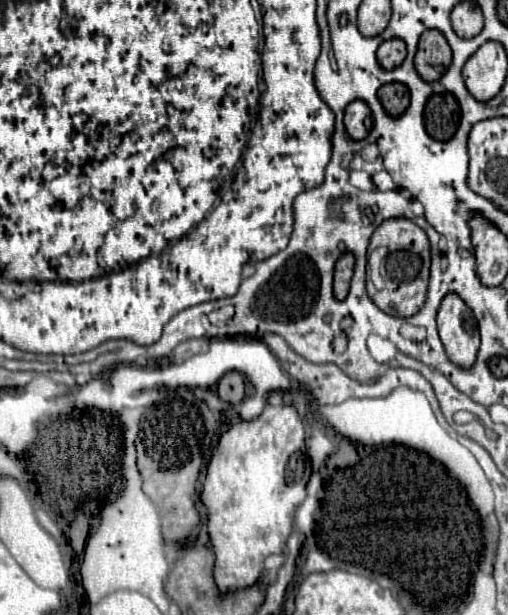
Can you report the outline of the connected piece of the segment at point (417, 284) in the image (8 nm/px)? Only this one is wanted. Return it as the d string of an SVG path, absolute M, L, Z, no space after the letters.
M387 219L373 231L369 249L377 249L377 247L387 247L385 275L383 275L385 289L375 289L371 279L367 279L369 299L381 311L389 315L397 315L397 317L415 315L425 303L425 293L427 293L427 283L429 283L431 255L429 255L429 239L425 231L409 219Z

